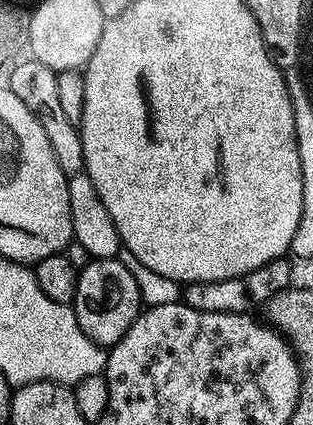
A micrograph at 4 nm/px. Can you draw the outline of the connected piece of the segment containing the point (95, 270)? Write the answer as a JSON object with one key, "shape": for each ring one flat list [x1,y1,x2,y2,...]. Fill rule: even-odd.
{"shape":[[91,258,87,265,79,269,77,294,73,307,81,330,94,344,114,346,127,333,129,326,133,326,133,322,140,314,141,301,137,282,133,282,133,274,125,270,119,259]]}

